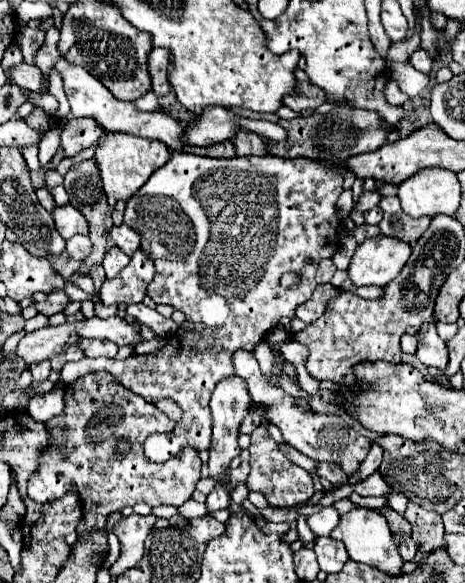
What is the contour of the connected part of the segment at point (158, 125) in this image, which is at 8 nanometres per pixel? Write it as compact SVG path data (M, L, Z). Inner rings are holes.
M60 57L54 65L54 69L60 73L62 81L64 81L64 91L66 97L70 101L72 107L72 117L94 117L96 121L102 123L102 127L106 131L114 131L114 133L128 133L128 135L138 135L138 137L146 137L146 139L158 139L162 143L168 145L170 151L180 151L184 147L182 141L182 133L184 133L184 125L174 119L170 113L166 111L154 111L154 113L142 113L138 111L130 101L118 101L96 77L92 77L84 67L74 65L70 61L66 61L64 57Z

